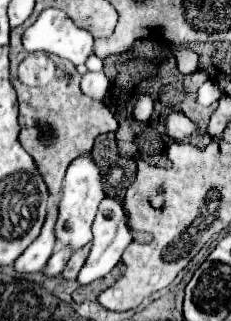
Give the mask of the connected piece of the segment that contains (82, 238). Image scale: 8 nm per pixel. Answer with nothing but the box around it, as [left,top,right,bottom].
[56,154,104,248]

